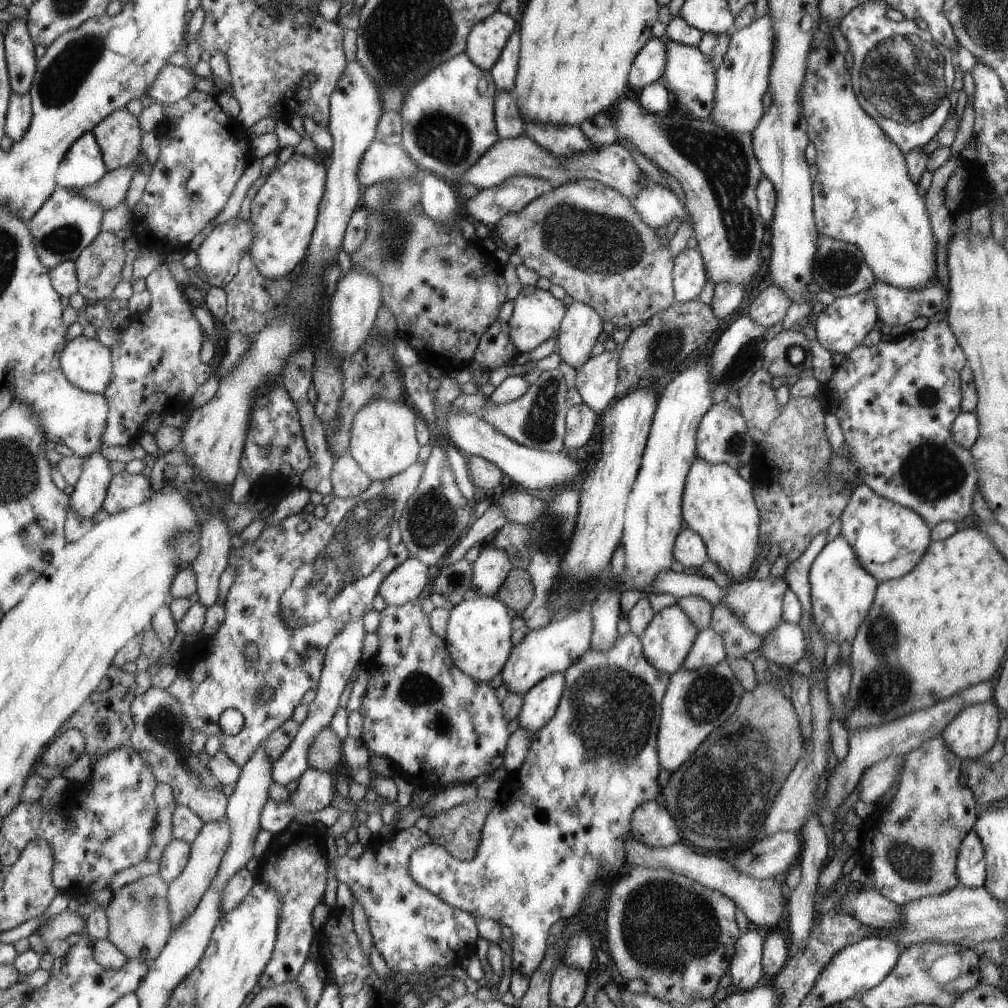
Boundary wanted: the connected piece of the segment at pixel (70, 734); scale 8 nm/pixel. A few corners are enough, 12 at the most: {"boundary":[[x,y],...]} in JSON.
{"boundary":[[84,732],[59,735],[41,763],[62,769],[87,752]]}

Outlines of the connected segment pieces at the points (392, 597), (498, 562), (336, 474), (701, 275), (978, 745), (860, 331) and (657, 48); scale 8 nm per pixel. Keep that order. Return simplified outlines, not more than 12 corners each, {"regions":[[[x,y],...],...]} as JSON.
{"regions":[[[410,557],[378,595],[404,605],[428,591],[432,570]],[[488,542],[473,563],[472,589],[496,596],[513,570],[509,553]],[[348,452],[335,460],[334,497],[359,496],[371,482]],[[698,248],[674,268],[677,302],[698,299],[707,269]],[[994,702],[964,708],[940,735],[962,760],[995,745]],[[870,289],[836,298],[814,328],[832,354],[862,345],[878,322]],[[669,37],[650,39],[634,60],[635,91],[661,80]]]}

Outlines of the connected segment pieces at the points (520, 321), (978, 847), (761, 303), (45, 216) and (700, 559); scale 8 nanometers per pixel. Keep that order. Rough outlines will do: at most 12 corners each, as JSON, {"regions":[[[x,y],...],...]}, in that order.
{"regions":[[[523,287],[507,323],[519,354],[557,338],[567,306]],[[975,831],[961,844],[957,861],[960,885],[985,886],[985,846]],[[778,284],[750,304],[750,316],[770,328],[783,320],[793,300]],[[59,188],[31,221],[52,270],[103,233],[107,209]],[[689,527],[677,537],[673,558],[699,569],[709,558],[704,540]]]}

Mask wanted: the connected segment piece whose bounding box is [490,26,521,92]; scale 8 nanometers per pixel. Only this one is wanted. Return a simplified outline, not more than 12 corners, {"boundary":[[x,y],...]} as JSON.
{"boundary":[[520,26],[490,70],[497,89],[512,92],[521,48]]}

